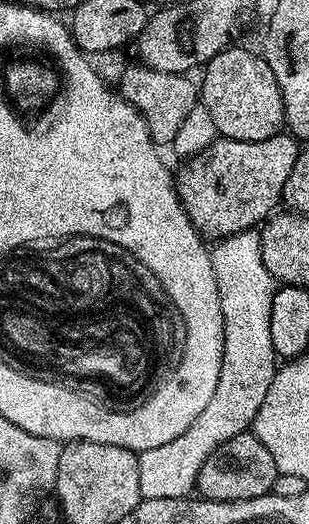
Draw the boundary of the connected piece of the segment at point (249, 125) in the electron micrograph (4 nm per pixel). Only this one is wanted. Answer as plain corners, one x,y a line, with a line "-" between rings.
228,47
221,50
213,59
208,61
201,81
201,104
208,109
216,124
216,131
220,138
229,141
264,141
276,137
284,128
283,100
281,87
277,87
277,75
273,75
273,67
269,67
267,60
258,52
251,49
235,49

